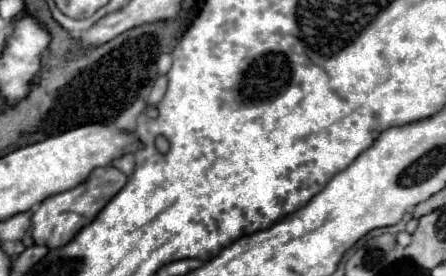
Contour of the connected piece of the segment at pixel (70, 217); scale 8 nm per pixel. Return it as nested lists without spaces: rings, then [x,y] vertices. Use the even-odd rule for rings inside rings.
[[[113,166],[95,168],[89,174],[89,178],[79,186],[43,200],[39,208],[35,208],[31,214],[31,234],[35,244],[47,246],[47,248],[59,248],[67,244],[83,226],[87,226],[103,210],[103,206],[125,186],[125,182],[127,182],[127,176]]]

